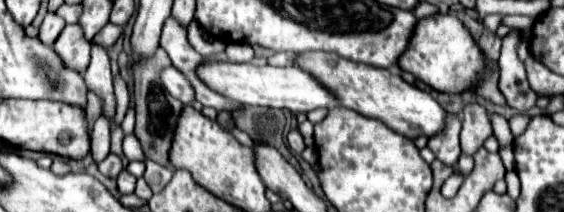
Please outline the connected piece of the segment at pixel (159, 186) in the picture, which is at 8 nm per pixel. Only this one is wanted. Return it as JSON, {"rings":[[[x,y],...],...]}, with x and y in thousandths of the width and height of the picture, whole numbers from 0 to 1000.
{"rings":[[[259,755],[259,811],[255,811],[255,849],[262,858],[262,877],[270,887],[273,915],[280,915],[284,896],[291,896],[291,877],[301,858],[305,840],[305,802],[294,783],[284,783],[270,755]]]}

